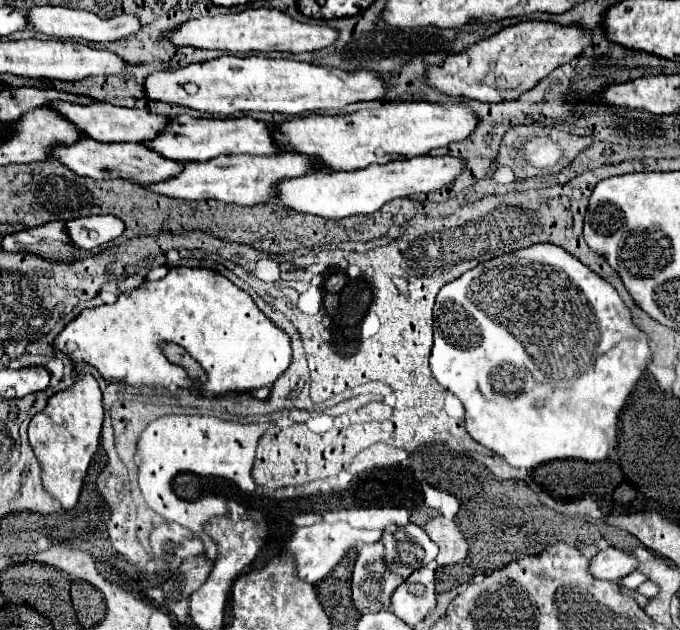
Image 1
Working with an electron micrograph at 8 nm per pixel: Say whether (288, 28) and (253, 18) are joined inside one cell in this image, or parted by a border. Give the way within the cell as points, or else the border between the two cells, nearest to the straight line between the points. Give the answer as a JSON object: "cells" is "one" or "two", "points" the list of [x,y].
{"cells":"one","points":[[272,23]]}

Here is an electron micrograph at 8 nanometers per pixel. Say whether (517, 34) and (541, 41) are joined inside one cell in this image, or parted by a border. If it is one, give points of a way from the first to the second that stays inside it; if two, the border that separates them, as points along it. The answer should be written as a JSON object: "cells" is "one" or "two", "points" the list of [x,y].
{"cells":"one","points":[[531,35]]}

